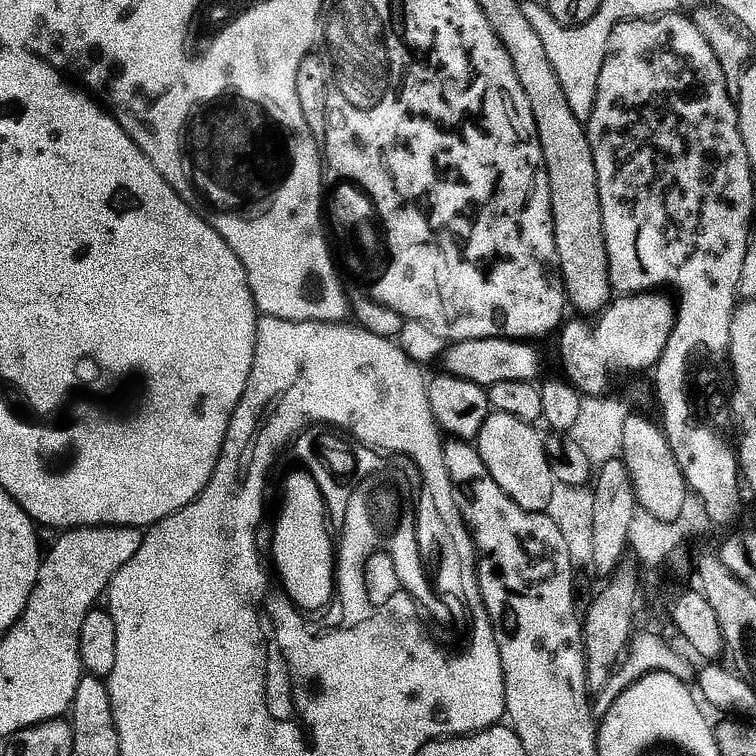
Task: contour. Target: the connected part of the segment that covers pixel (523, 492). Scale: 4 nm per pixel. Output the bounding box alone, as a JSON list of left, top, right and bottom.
[474,411,554,512]

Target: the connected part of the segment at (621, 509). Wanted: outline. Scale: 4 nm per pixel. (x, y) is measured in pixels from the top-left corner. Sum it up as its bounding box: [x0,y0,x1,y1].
[590,458,638,578]

